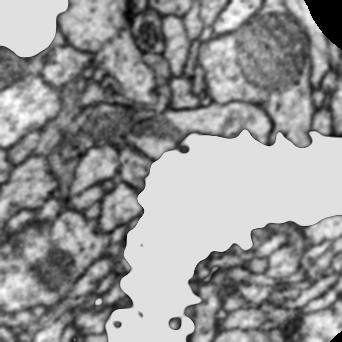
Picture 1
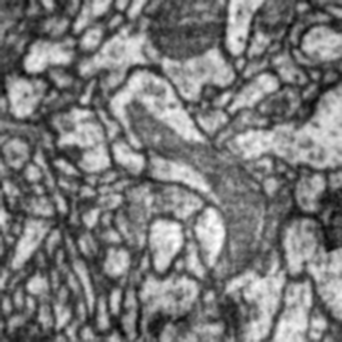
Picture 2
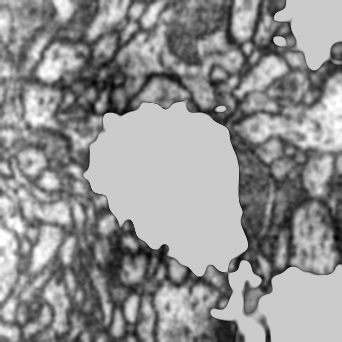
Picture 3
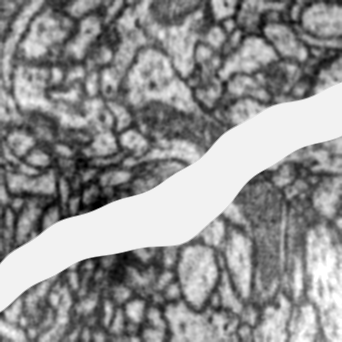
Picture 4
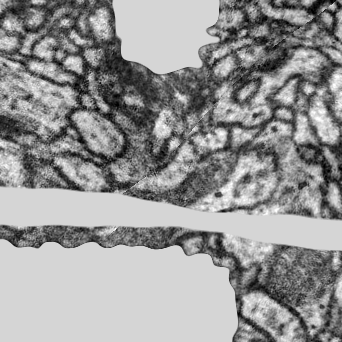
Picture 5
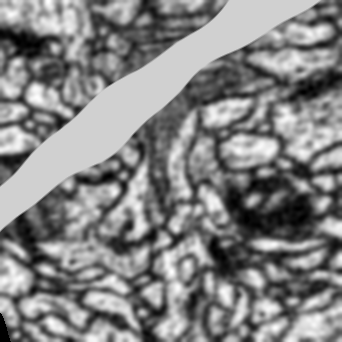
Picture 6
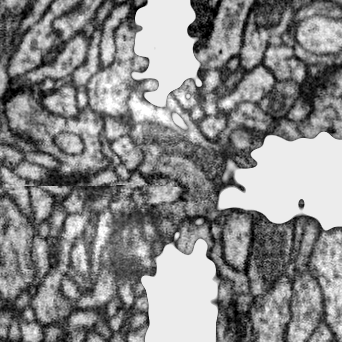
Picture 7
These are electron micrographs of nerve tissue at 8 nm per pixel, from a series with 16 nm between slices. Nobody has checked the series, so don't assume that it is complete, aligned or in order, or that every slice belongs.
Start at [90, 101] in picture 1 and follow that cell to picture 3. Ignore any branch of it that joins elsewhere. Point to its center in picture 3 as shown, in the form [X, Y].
[279, 170]

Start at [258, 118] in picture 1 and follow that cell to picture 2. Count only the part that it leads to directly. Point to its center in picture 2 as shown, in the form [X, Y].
[154, 120]

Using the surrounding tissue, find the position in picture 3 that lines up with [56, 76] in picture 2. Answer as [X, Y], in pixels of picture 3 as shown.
[72, 82]

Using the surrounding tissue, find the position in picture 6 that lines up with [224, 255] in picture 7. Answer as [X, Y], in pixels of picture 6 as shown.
[245, 118]

